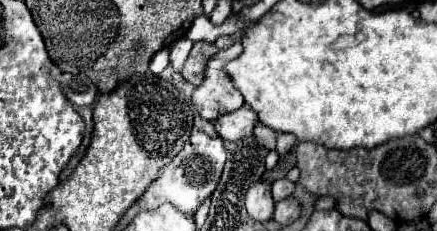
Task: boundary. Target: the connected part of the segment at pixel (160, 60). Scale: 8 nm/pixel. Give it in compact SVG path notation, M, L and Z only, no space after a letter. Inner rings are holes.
M161 49L161 51L157 51L157 53L155 53L155 57L151 59L149 69L151 69L151 73L159 75L167 65L169 65L169 53L167 53L167 49Z

